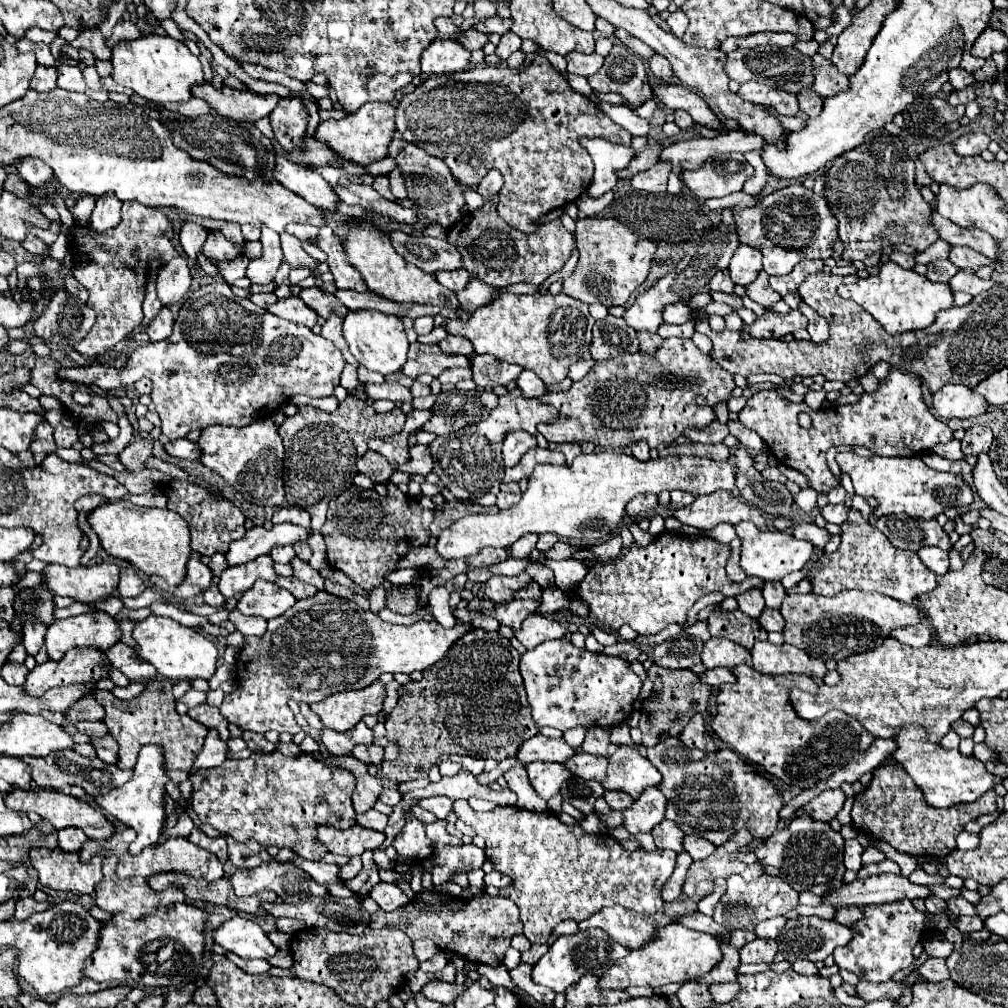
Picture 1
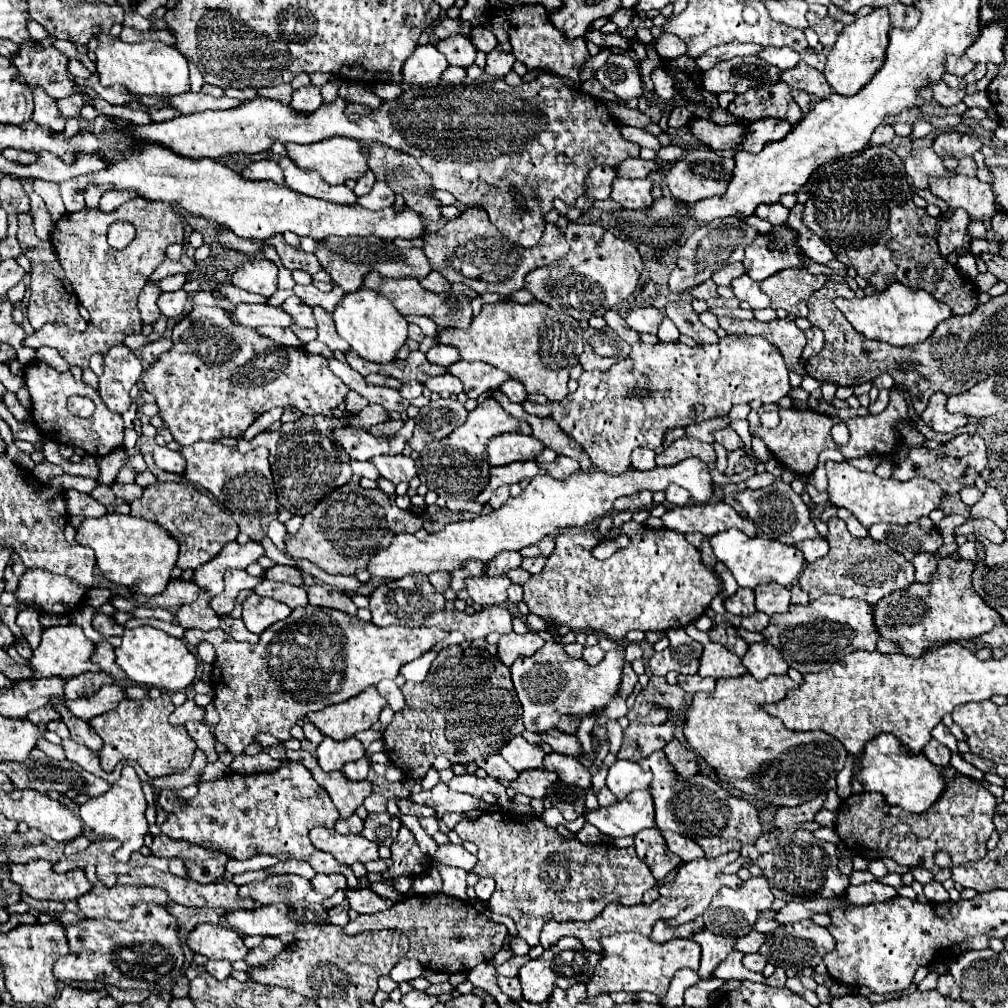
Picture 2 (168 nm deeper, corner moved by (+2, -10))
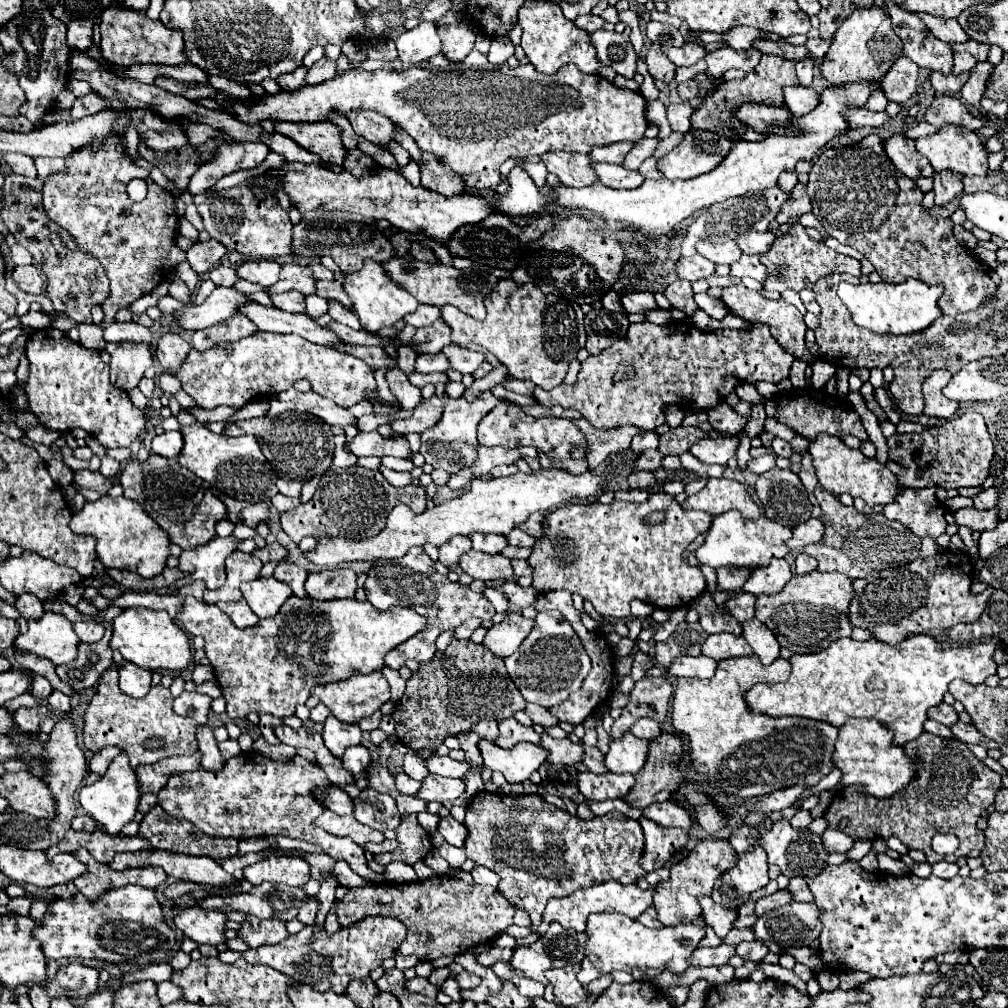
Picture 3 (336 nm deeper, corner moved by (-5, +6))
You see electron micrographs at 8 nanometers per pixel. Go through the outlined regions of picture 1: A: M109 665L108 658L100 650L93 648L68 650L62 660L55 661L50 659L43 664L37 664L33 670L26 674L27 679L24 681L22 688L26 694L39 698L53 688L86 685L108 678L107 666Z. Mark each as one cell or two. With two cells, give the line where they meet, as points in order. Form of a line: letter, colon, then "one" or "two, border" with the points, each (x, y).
A: one

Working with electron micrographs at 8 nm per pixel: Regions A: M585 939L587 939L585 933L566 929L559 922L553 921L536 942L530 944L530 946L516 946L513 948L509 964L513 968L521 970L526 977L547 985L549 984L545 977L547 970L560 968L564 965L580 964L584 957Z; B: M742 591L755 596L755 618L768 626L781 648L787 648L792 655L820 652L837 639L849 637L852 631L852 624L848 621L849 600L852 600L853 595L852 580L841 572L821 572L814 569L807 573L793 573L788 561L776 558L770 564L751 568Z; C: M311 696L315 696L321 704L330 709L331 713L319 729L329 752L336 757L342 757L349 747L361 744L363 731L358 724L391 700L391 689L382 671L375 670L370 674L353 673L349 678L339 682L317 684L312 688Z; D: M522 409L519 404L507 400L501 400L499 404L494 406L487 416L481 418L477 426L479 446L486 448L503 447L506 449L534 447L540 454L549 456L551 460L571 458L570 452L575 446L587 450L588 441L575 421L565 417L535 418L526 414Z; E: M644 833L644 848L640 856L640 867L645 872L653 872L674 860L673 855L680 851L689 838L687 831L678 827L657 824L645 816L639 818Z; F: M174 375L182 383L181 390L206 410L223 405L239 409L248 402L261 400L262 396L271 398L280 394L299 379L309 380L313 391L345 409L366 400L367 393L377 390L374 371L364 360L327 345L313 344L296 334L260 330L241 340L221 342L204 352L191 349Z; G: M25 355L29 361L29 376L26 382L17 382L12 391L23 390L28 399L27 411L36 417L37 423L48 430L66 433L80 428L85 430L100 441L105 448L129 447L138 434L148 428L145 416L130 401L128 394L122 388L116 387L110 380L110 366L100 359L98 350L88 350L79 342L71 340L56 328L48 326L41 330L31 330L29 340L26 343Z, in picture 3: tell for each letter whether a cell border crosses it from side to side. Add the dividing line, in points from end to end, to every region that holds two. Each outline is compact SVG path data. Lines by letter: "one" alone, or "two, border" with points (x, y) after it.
A: one
B: two, border (793, 573), (779, 591), (761, 593), (755, 597)
C: two, border (331, 714), (342, 721), (357, 724)
D: one
E: one
F: one
G: one

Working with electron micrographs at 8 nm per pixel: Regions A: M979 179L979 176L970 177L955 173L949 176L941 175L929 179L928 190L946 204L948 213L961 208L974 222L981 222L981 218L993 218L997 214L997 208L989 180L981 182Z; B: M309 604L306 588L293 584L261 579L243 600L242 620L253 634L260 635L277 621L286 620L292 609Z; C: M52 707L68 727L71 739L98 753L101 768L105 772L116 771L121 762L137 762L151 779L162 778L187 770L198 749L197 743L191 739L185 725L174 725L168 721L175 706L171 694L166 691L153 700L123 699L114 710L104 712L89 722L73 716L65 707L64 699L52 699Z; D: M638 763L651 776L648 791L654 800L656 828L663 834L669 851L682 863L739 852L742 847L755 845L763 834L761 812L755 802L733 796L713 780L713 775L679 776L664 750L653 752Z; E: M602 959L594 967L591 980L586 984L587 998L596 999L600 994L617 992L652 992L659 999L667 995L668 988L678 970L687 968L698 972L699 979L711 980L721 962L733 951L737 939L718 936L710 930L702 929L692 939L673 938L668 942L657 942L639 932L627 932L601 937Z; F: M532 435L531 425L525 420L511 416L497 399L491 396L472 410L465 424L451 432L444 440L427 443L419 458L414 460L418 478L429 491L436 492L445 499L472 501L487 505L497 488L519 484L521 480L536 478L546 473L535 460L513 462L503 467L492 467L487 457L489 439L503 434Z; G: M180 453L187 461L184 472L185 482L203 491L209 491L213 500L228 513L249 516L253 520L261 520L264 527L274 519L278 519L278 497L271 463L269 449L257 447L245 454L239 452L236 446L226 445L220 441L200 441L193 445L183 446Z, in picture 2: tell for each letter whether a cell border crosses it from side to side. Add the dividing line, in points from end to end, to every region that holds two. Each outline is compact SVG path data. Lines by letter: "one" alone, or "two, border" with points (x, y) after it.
A: one
B: two, border (254, 591), (258, 594), (278, 599), (292, 608)
C: two, border (88, 722), (90, 727), (102, 739), (102, 746), (98, 752)
D: two, border (661, 831), (670, 830), (687, 836), (702, 849), (705, 856)
E: two, border (692, 938), (700, 948), (698, 971)
F: two, border (492, 467), (489, 470), (487, 485), (475, 499)
G: one

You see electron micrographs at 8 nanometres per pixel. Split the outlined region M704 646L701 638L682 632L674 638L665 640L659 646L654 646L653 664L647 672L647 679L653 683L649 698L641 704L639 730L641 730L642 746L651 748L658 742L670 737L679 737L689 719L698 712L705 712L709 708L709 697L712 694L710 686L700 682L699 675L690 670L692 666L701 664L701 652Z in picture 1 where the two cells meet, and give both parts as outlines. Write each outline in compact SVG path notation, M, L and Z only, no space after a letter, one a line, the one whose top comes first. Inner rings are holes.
M682 632L674 638L654 646L652 660L667 669L690 669L701 664L701 652L704 646L701 638Z
M653 664L646 671L646 678L652 681L653 689L649 698L645 698L641 704L641 716L638 725L643 734L642 746L651 748L667 738L679 737L694 714L707 711L712 689L704 682L700 682L699 675L690 669L667 669Z

